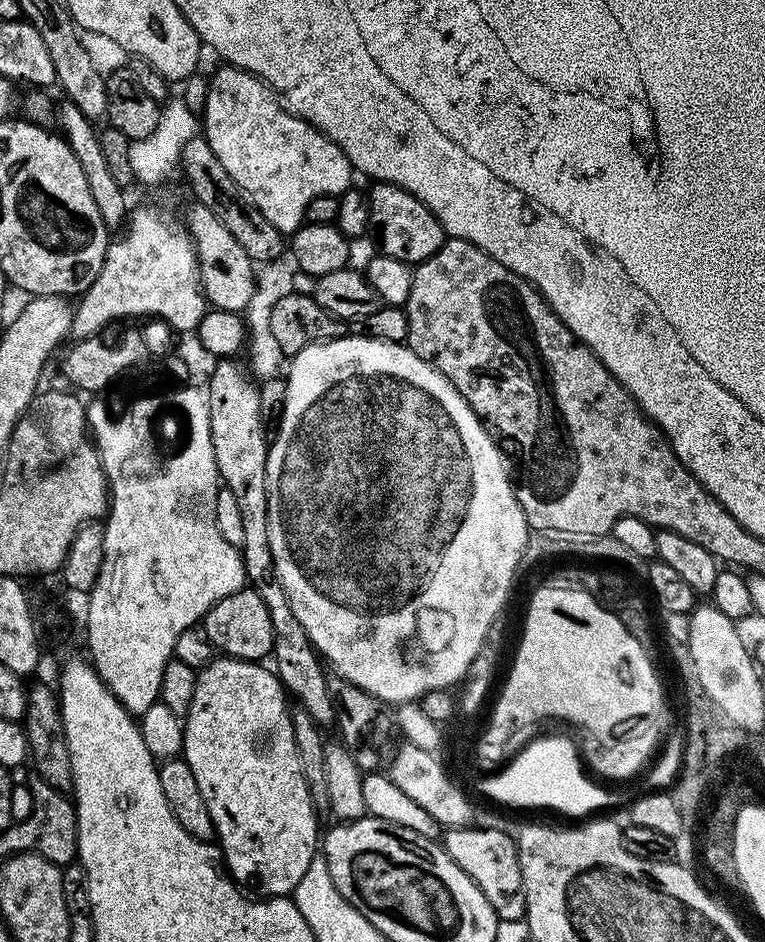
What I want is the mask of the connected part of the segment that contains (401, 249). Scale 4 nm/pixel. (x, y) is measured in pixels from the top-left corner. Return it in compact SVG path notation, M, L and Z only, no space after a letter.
M376 182L371 185L367 193L368 205L370 206L370 226L368 227L371 239L376 239L379 255L398 258L403 264L415 266L430 258L441 248L446 239L444 227L438 222L438 218L425 204L414 194L410 194L405 188L399 188L397 184L385 184Z

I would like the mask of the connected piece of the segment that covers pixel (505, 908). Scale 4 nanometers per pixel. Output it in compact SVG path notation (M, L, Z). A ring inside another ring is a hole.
M449 828L443 833L442 843L446 854L466 870L486 896L486 902L494 906L494 914L502 920L523 920L526 898L522 886L522 870L516 853L516 841L500 828Z

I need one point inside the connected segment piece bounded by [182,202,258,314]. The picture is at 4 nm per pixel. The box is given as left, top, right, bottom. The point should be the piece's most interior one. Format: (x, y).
(228, 275)

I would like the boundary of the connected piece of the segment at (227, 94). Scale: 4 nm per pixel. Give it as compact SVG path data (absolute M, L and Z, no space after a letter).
M221 66L213 73L202 120L202 135L218 154L226 174L282 234L298 231L305 223L306 205L318 194L340 197L353 187L354 169L343 150L313 124L289 112L259 76L246 70Z

